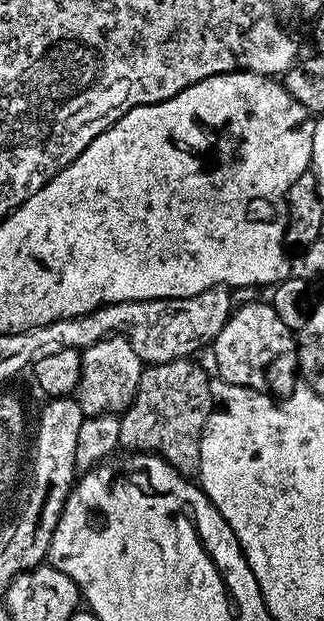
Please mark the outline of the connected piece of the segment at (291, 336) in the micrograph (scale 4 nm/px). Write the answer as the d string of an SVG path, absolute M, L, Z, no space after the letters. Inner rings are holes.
M271 302L237 306L228 316L214 344L216 371L224 378L221 380L225 384L247 387L252 393L271 393L283 397L292 392L298 383L296 340L294 332L282 325L278 313L274 313Z

